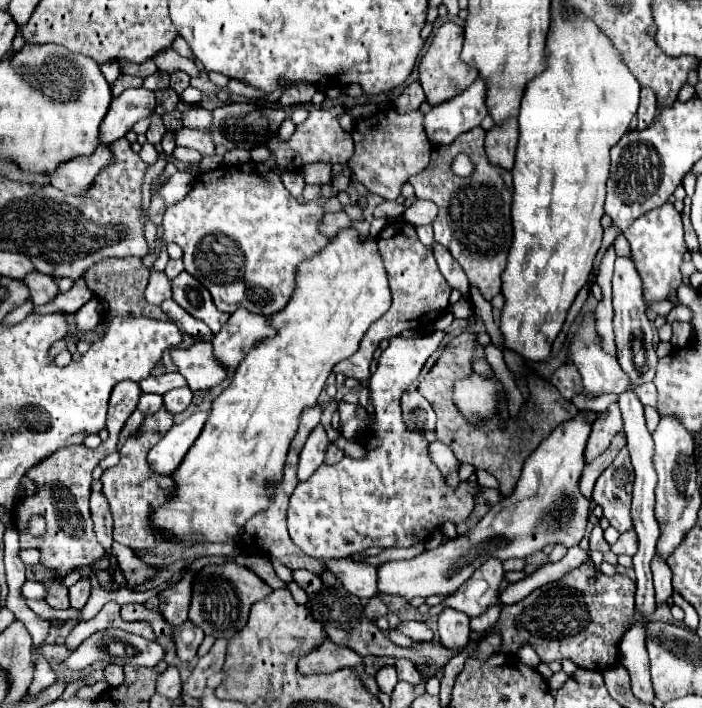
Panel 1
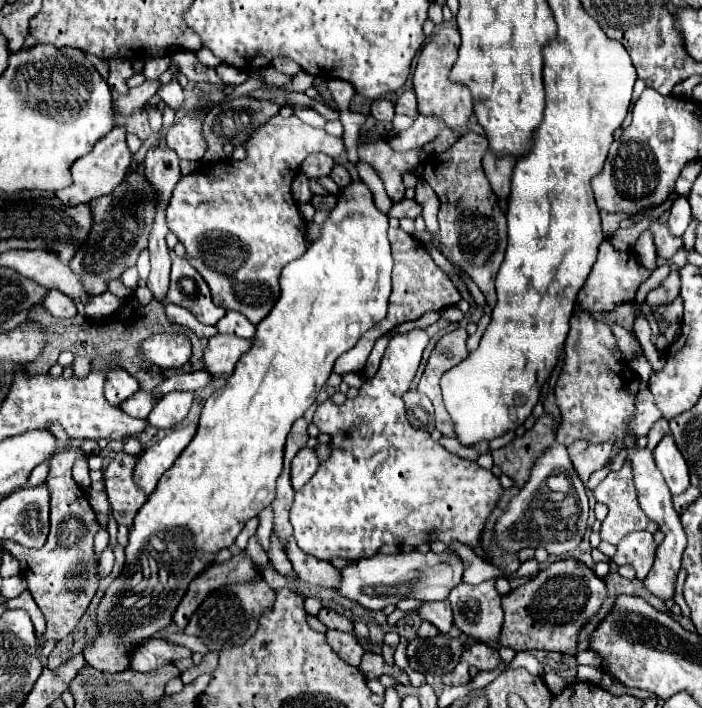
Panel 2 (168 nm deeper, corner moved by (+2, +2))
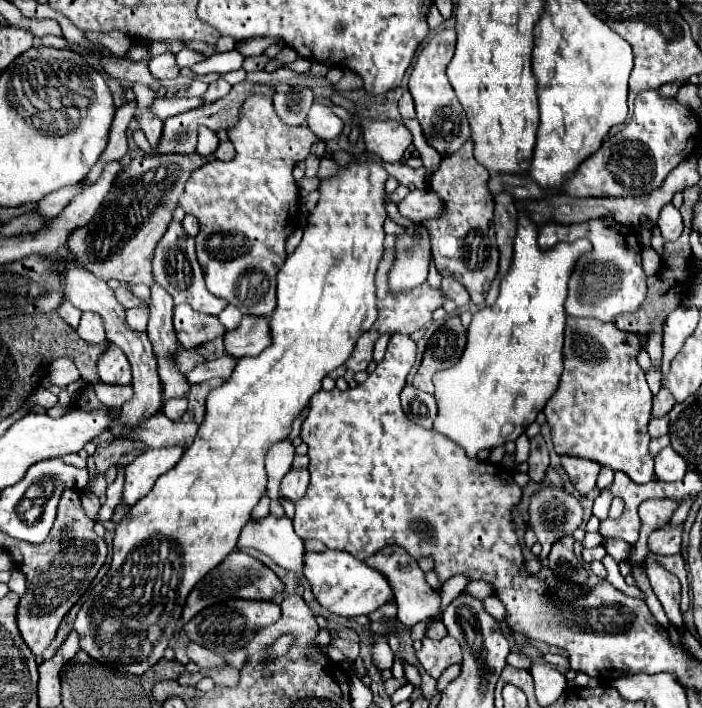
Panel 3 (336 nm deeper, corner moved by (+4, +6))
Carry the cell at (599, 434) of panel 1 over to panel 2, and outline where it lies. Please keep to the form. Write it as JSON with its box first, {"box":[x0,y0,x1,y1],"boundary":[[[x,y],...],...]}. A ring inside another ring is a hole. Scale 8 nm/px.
{"box":[567,441,613,483],"boundary":[[[575,441],[567,449],[569,449],[569,455],[571,455],[575,471],[587,483],[589,475],[593,471],[601,469],[609,461],[611,449],[613,449],[613,441],[603,441],[601,445],[595,445],[595,443],[589,443],[589,441]]]}

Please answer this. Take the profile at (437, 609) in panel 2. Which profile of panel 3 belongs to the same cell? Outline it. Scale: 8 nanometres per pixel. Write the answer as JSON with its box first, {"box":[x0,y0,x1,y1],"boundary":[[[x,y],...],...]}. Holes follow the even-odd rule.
{"box":[365,545,441,627],"boundary":[[[393,545],[393,547],[387,547],[387,549],[381,549],[379,553],[371,555],[369,559],[365,559],[367,565],[371,565],[373,569],[377,569],[379,573],[385,575],[385,579],[389,581],[391,585],[391,591],[393,591],[393,597],[397,599],[397,607],[399,607],[399,613],[397,613],[397,619],[407,625],[407,627],[413,627],[415,623],[423,621],[423,619],[429,619],[429,617],[437,617],[439,615],[439,605],[441,605],[441,597],[439,593],[435,593],[427,581],[425,581],[425,573],[419,569],[417,561],[401,547]]]}

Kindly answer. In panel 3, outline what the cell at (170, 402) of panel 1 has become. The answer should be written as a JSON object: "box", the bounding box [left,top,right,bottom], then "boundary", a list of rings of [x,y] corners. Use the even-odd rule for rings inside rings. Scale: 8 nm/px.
{"box":[163,399,187,421],"boundary":[[[175,399],[175,401],[167,401],[167,405],[163,407],[163,413],[171,419],[171,421],[179,421],[183,417],[183,413],[187,411],[187,399]]]}

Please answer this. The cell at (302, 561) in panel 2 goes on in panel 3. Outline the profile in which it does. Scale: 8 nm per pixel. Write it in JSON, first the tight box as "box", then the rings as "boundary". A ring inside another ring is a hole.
{"box":[237,515,305,573],"boundary":[[[267,515],[263,519],[251,519],[239,537],[237,547],[253,547],[265,555],[269,555],[277,565],[287,571],[301,573],[303,571],[303,553],[305,545],[301,537],[293,531],[291,519]]]}

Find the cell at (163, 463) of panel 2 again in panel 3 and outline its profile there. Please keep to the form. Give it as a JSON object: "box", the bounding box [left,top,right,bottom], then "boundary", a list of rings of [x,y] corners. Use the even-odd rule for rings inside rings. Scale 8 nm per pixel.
{"box":[121,447,183,505],"boundary":[[[171,447],[171,449],[149,449],[147,453],[135,457],[125,467],[125,485],[121,499],[127,505],[135,505],[151,491],[151,487],[163,473],[167,473],[177,465],[181,455],[183,455],[181,447]]]}

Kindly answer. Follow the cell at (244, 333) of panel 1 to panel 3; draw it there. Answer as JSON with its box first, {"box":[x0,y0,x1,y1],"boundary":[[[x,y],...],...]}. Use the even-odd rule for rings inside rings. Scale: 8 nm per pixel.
{"box":[219,305,243,331],"boundary":[[[227,305],[227,307],[219,313],[219,321],[221,321],[229,331],[239,325],[241,317],[243,317],[243,315],[241,315],[241,311],[239,311],[235,305]]]}

